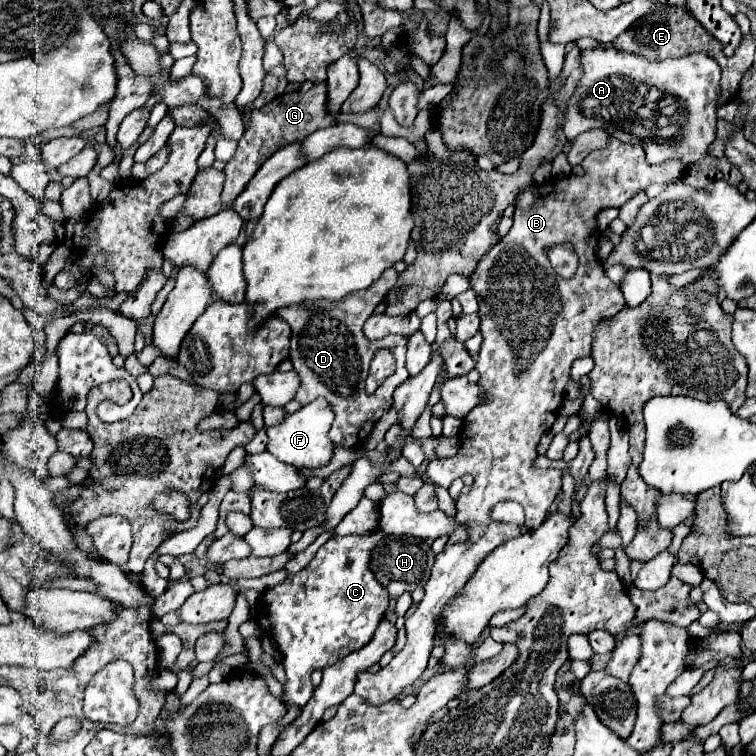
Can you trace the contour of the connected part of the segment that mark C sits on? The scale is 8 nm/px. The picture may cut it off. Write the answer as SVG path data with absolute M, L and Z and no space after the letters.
M382 532L334 536L318 550L306 568L260 596L258 624L274 638L284 656L282 666L286 670L284 690L288 706L302 708L310 700L310 674L314 670L332 666L372 640L390 602L388 592L378 584L368 566L370 552L382 536Z

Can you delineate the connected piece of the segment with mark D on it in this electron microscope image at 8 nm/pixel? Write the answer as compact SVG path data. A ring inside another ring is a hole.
M388 268L382 272L380 280L376 280L370 288L362 292L350 294L350 298L342 298L340 302L330 302L330 300L306 300L302 304L286 306L278 310L278 316L286 320L292 328L292 338L290 338L290 360L294 364L296 374L300 376L300 386L296 390L294 400L300 404L308 404L310 400L324 396L332 408L334 408L334 422L330 428L330 440L334 446L358 446L366 440L366 436L372 432L374 424L380 420L384 412L390 410L392 406L392 392L394 388L406 380L410 374L404 368L404 354L406 354L406 338L404 336L386 336L380 342L378 340L368 340L362 332L362 326L366 318L374 312L378 300L386 296L396 286L398 272L394 268ZM388 346L394 352L396 358L396 372L386 378L374 394L364 392L364 380L368 374L370 360L378 348Z

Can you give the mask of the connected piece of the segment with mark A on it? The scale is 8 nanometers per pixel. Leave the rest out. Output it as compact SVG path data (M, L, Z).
M594 48L582 50L580 64L584 68L584 76L580 78L574 96L566 104L564 134L568 140L592 128L604 128L610 136L624 144L640 142L648 164L678 160L684 168L690 168L708 156L708 148L716 138L716 112L720 100L720 66L714 58L706 54L690 54L676 60L652 62L644 56L614 48Z

